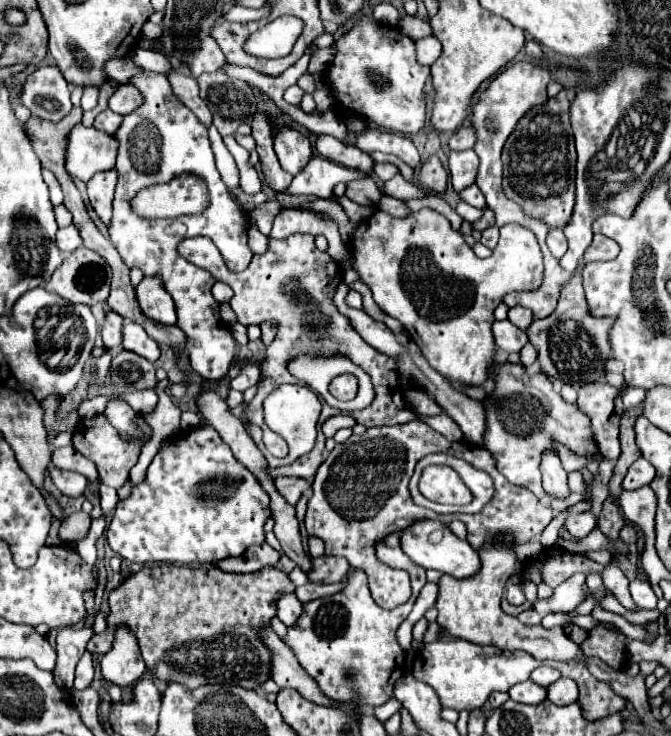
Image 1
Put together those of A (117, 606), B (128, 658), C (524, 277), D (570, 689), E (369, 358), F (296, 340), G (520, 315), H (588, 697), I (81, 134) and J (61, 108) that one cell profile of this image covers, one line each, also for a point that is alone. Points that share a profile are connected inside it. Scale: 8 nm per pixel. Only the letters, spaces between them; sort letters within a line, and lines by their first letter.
A
B
C
D
E F
G
H
I
J

